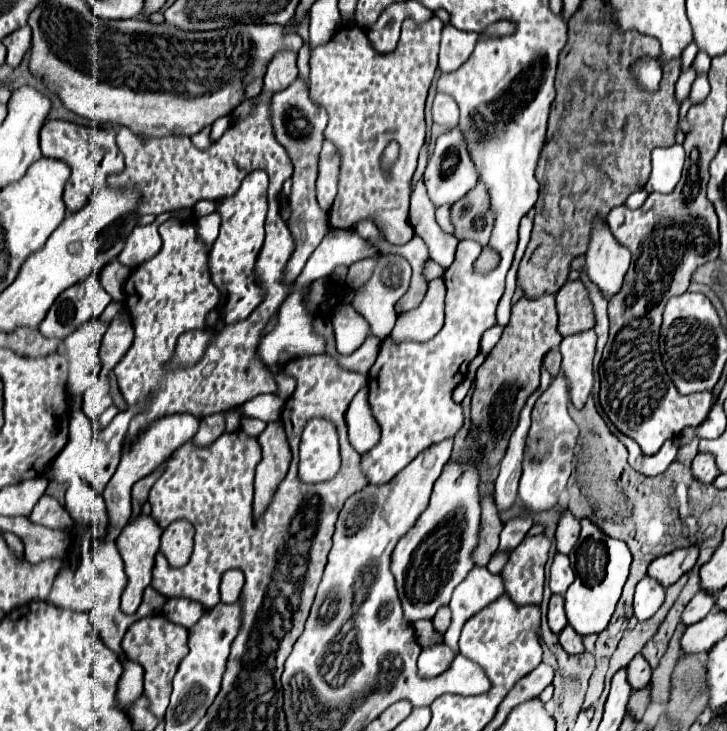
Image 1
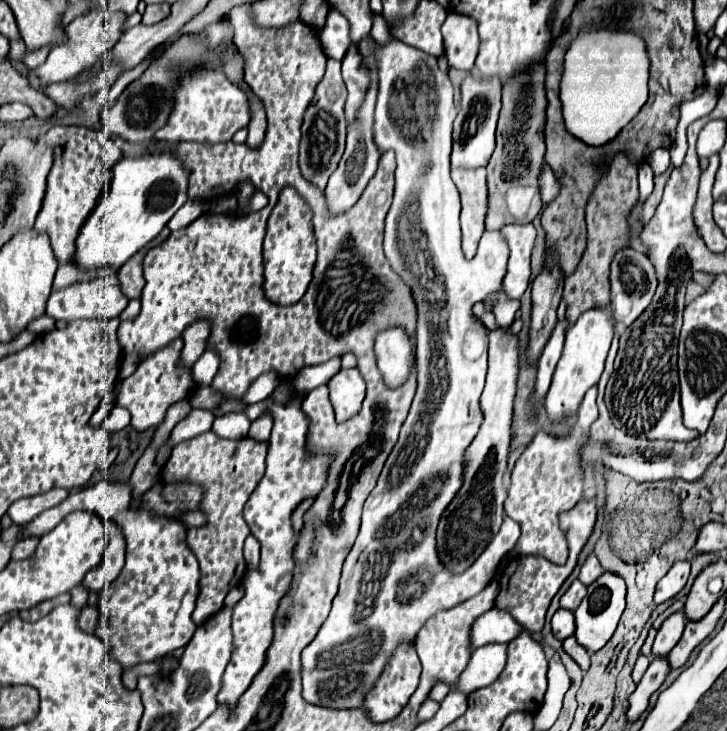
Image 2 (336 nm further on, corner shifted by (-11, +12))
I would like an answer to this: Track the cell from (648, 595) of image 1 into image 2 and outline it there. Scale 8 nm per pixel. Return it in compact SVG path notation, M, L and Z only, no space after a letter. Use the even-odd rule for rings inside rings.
M685 560L685 562L675 562L671 566L671 570L659 580L657 584L657 592L655 592L655 604L661 604L669 598L673 598L675 594L679 594L689 578L689 572L691 572L691 564Z

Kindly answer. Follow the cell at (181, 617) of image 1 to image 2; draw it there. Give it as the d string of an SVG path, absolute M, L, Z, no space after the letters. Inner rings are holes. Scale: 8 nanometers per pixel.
M99 480L97 484L93 484L93 486L87 486L87 488L83 488L83 490L77 490L77 492L71 492L59 506L55 506L55 508L49 508L49 510L45 510L45 512L41 512L39 516L35 516L35 520L31 520L29 524L25 524L23 528L21 528L21 540L25 540L25 538L31 538L31 536L35 536L35 538L41 538L43 534L47 534L47 532L51 532L67 514L71 514L71 512L77 512L77 510L85 510L85 512L93 512L93 514L97 514L97 516L101 516L101 520L105 522L105 524L117 524L119 528L121 528L121 534L123 534L123 538L125 538L125 566L123 566L123 570L121 570L121 574L117 576L117 580L113 580L105 590L103 590L103 594L101 594L101 602L99 602L99 610L101 610L101 622L99 622L99 626L97 626L97 630L95 630L95 634L107 644L107 648L109 648L109 652L111 652L111 658L115 658L115 662L119 662L121 664L121 668L123 670L129 670L129 668L133 668L133 666L137 666L137 664L141 664L141 662L153 662L153 660L157 660L157 658L163 658L165 654L169 654L169 652L173 652L173 650L177 650L177 648L183 648L185 644L189 644L189 640L193 638L193 634L195 634L195 630L197 630L197 626L195 626L195 622L191 620L191 612L193 612L193 608L195 608L195 600L197 600L197 596L199 596L199 578L201 578L201 574L199 574L199 562L197 562L197 558L195 558L195 554L191 552L191 548L187 546L187 526L181 522L181 514L185 514L185 512L191 512L191 510L197 510L199 508L199 504L201 504L201 498L203 498L203 488L201 486L197 486L197 484L189 484L189 482L181 482L181 484L155 484L153 488L149 488L145 494L143 494L143 498L141 498L141 504L139 504L139 508L137 510L133 510L133 496L131 496L131 486L127 484L127 486L123 486L123 482L107 482L107 480ZM169 488L177 488L177 490L183 490L183 510L175 510L175 490L169 490Z

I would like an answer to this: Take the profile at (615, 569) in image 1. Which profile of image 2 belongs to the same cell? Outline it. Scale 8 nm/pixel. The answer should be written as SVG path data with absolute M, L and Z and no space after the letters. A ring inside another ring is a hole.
M605 572L593 586L587 588L587 598L575 610L575 638L587 652L601 650L613 636L617 622L625 610L625 582L611 572Z

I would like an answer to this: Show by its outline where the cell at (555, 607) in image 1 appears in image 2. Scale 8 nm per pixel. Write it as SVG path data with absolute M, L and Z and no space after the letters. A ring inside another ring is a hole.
M559 608L559 610L553 614L551 628L553 628L553 634L557 636L557 640L565 640L565 638L573 636L573 632L575 632L575 618L573 618L573 612Z

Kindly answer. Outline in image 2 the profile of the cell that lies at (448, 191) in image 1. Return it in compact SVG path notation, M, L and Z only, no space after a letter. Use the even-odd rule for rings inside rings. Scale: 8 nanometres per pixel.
M467 76L461 84L461 106L453 124L453 168L479 168L487 166L495 150L495 126L501 108L501 80L479 80Z

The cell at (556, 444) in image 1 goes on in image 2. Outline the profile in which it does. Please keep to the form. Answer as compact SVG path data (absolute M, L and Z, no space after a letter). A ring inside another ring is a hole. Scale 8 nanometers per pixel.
M595 308L595 310L583 312L579 316L579 320L567 330L565 348L563 348L561 360L559 360L555 374L553 374L551 388L549 388L547 398L545 398L549 418L561 418L561 416L567 416L571 412L577 412L585 392L591 386L595 386L601 378L605 358L607 358L607 352L611 348L613 334L615 334L615 322L609 316L607 308Z

